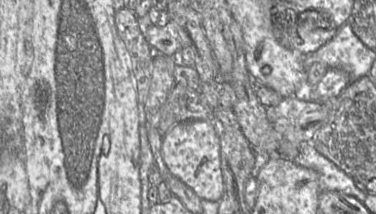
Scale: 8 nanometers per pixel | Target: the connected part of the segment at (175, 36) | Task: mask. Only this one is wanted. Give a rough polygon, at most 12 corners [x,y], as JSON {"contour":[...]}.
{"contour":[[173,21],[151,23],[144,34],[157,54],[174,55],[189,45]]}

